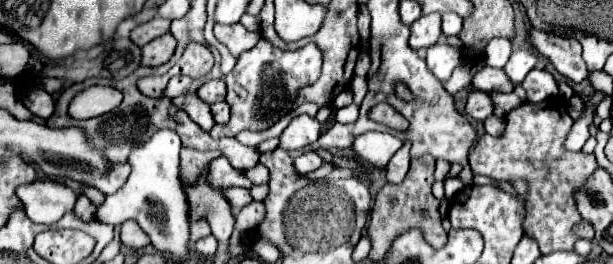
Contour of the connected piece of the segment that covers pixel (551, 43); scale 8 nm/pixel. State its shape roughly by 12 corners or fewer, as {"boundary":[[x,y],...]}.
{"boundary":[[532,28],[528,42],[572,82],[586,80],[572,36]]}

